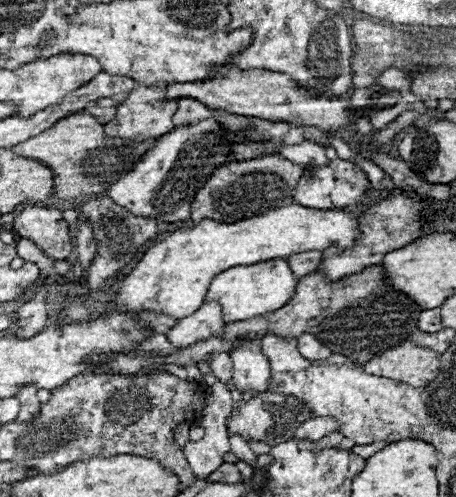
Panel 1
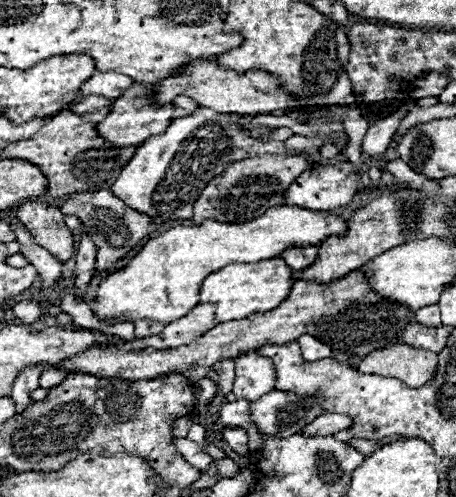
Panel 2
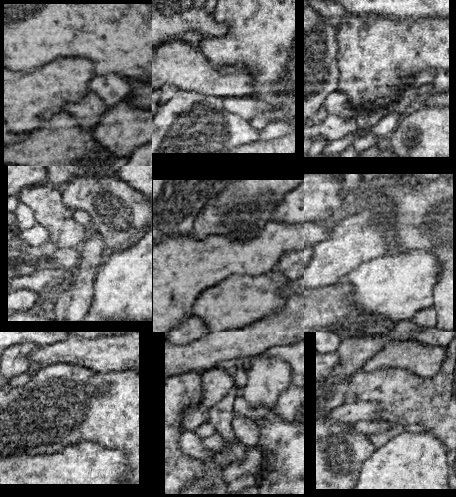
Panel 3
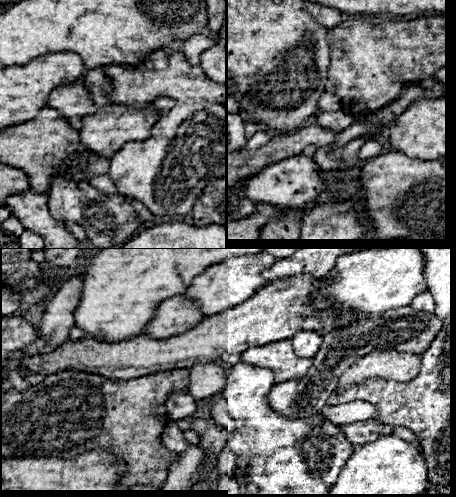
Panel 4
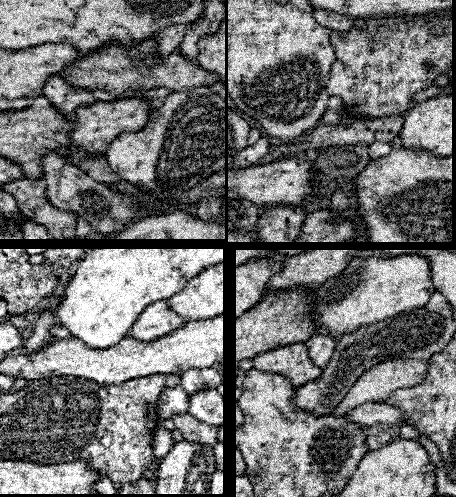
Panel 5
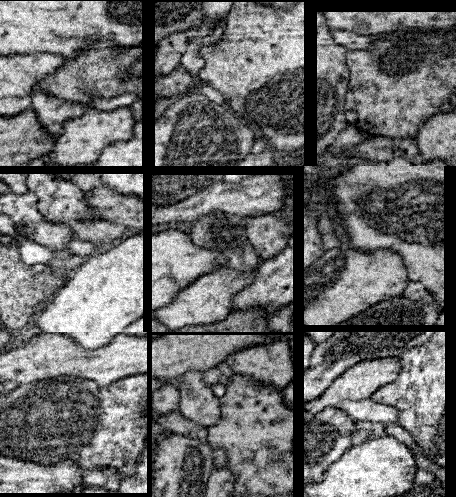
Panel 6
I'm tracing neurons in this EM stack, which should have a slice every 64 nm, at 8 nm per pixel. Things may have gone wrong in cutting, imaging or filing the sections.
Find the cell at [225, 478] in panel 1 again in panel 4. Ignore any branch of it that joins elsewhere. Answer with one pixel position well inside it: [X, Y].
[214, 437]

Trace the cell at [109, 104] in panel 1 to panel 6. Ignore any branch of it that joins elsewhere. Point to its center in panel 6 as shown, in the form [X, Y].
[52, 112]

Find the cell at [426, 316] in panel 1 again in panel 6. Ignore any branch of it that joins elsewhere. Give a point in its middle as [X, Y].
[415, 291]

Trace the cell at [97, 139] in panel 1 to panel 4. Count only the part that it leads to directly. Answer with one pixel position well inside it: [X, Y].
[47, 145]

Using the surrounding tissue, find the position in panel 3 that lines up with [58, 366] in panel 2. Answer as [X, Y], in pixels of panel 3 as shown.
[45, 353]

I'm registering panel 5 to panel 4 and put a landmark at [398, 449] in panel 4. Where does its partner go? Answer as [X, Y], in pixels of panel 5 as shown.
[413, 454]

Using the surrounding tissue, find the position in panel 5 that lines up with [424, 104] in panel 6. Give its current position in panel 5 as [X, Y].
[406, 85]

